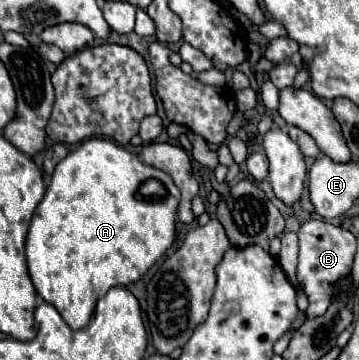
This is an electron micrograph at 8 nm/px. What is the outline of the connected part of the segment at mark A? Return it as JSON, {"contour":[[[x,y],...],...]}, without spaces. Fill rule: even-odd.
{"contour":[[[93,137],[82,142],[55,166],[51,184],[31,218],[27,266],[39,296],[57,308],[71,330],[85,328],[97,310],[97,300],[104,298],[109,288],[137,282],[173,244],[179,198],[179,188],[167,172],[143,164],[113,140]]]}

